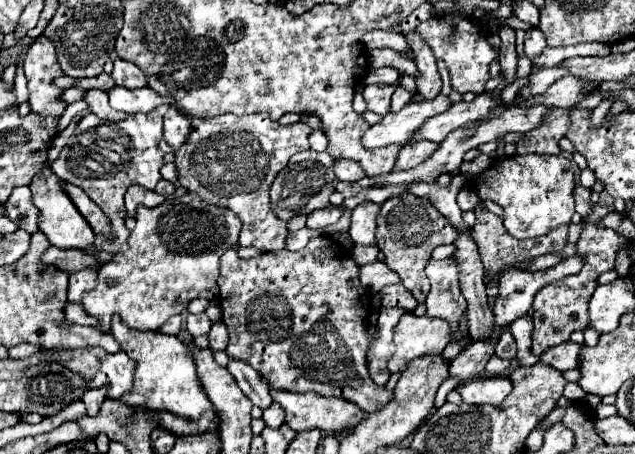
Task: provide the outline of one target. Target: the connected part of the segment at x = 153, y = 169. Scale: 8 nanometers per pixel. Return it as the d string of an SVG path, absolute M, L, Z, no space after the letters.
M159 106L157 110L153 110L151 114L131 114L127 120L123 122L109 122L109 120L101 120L97 118L95 114L87 114L79 126L75 128L75 134L69 138L67 146L61 150L59 158L53 162L51 170L61 178L61 180L67 180L67 182L73 182L75 186L83 188L85 194L103 210L103 214L109 218L111 222L111 236L113 238L107 238L103 234L97 234L95 236L95 248L97 250L105 250L109 252L111 256L119 254L125 244L127 244L127 238L129 238L129 230L125 228L125 206L123 206L123 196L127 192L129 186L133 184L139 184L143 188L155 188L155 184L161 180L161 174L159 174L159 168L163 166L163 152L157 148L157 144L161 142L163 138L163 114L169 106Z

